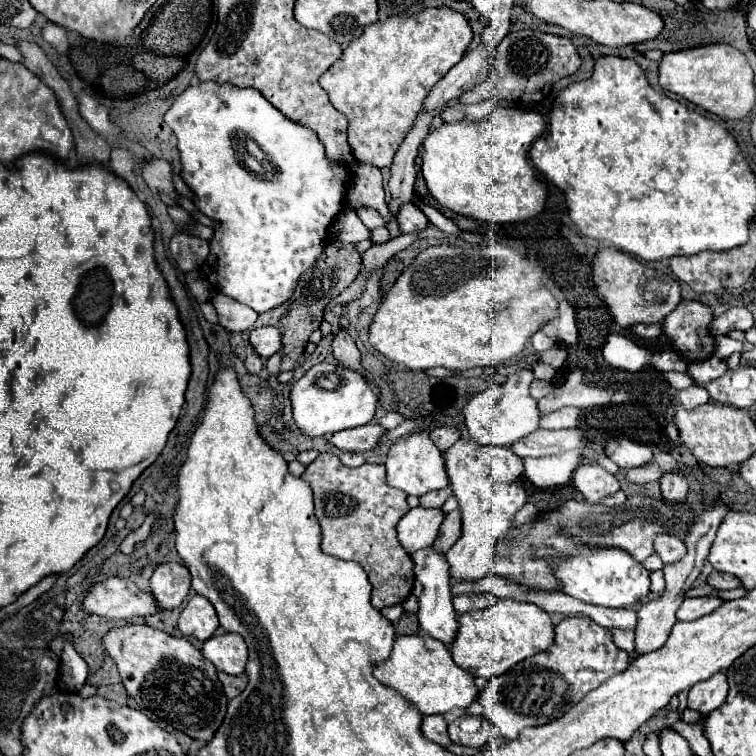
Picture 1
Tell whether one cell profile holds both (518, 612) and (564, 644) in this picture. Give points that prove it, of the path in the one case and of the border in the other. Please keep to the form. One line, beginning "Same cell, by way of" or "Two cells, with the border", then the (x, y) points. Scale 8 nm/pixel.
Two cells, with the border (484, 682), (496, 676), (501, 676), (525, 659), (531, 658), (541, 651), (548, 650), (555, 640), (555, 622)

